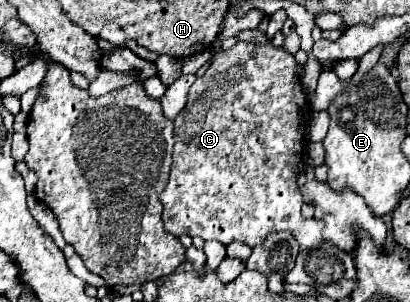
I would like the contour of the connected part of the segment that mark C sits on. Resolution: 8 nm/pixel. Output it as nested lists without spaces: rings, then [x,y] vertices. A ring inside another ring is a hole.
[[[238,42],[214,56],[208,70],[192,84],[188,102],[174,120],[174,162],[168,184],[160,194],[166,232],[218,240],[224,246],[242,242],[250,248],[260,246],[272,232],[290,232],[302,252],[316,250],[324,226],[322,220],[302,216],[300,206],[304,200],[296,182],[302,170],[308,118],[310,106],[296,76],[296,60],[284,48],[274,48],[270,42],[266,46]]]

